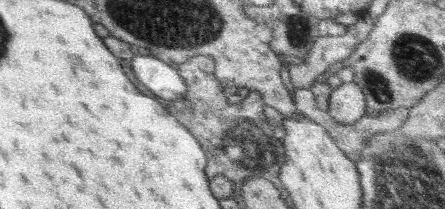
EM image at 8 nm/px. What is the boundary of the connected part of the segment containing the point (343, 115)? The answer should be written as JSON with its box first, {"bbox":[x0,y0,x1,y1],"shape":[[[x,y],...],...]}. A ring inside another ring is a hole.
{"bbox":[326,82,366,124],"shape":[[[354,82],[342,83],[330,94],[326,112],[340,124],[353,124],[366,113],[366,102],[362,89]]]}

